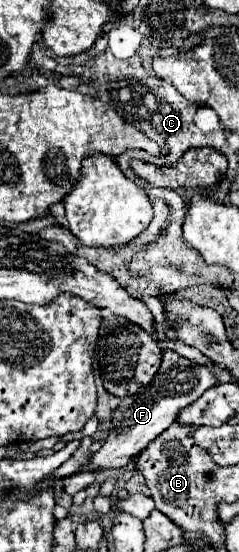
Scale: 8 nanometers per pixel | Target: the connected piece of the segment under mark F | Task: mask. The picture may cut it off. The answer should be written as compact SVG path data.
M164 352L160 370L154 376L154 380L144 390L140 390L138 394L122 398L118 408L112 412L112 430L108 432L104 446L92 454L90 464L86 468L74 472L72 476L64 478L64 486L62 486L64 492L74 496L76 492L80 492L80 490L84 490L96 482L94 480L96 470L100 470L100 468L122 468L128 462L132 462L138 456L138 452L146 448L148 442L152 442L156 436L160 436L168 426L172 426L178 420L180 410L194 404L208 388L212 388L216 384L218 384L218 378L212 372L212 368L198 364L194 360L182 358L176 352Z

